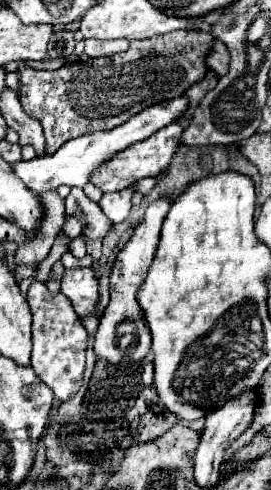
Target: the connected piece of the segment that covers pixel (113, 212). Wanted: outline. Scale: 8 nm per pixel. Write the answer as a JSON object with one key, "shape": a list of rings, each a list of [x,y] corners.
{"shape":[[[131,187],[123,189],[123,191],[115,191],[115,193],[103,193],[99,207],[109,217],[109,221],[121,223],[127,219],[129,211],[131,211],[131,195],[133,195]]]}

